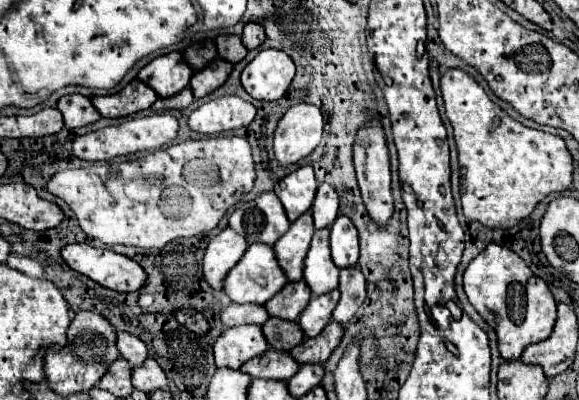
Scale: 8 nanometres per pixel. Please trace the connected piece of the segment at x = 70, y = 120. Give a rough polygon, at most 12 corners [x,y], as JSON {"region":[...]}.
{"region":[[63,95],[57,103],[67,129],[101,117],[85,95]]}

